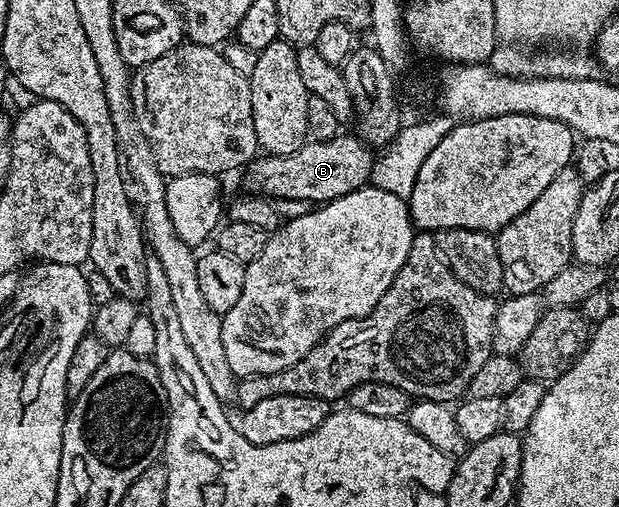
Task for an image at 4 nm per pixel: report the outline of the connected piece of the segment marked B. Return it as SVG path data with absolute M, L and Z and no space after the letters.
M340 135L331 141L308 140L297 151L284 157L256 156L246 166L248 190L258 191L268 199L307 199L314 203L326 203L341 199L355 189L362 189L370 182L371 168L376 158L372 146L359 140L358 136Z

